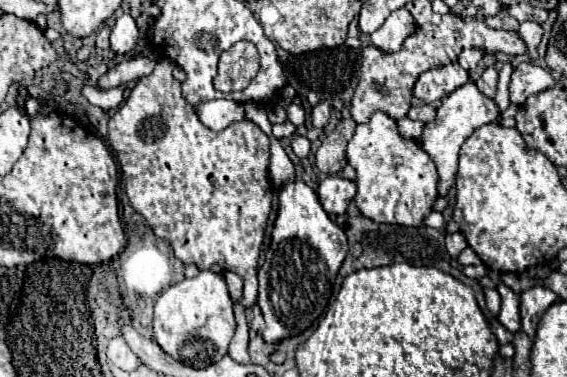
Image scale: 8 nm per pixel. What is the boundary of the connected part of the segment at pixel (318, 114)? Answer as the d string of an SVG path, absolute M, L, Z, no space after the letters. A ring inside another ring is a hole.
M321 99L321 103L317 107L313 107L313 113L311 113L313 125L323 129L327 125L327 121L329 121L329 111L331 111L331 105L325 99Z

